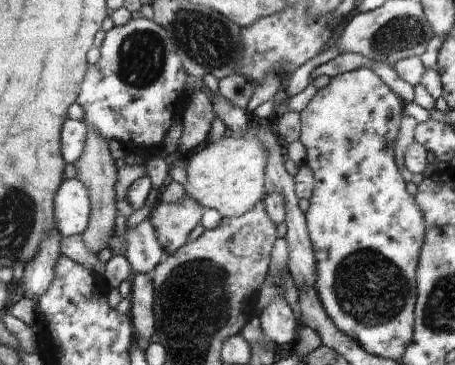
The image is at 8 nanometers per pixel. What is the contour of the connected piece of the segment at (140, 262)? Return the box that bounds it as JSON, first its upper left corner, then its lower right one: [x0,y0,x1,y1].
[110,218,160,273]

